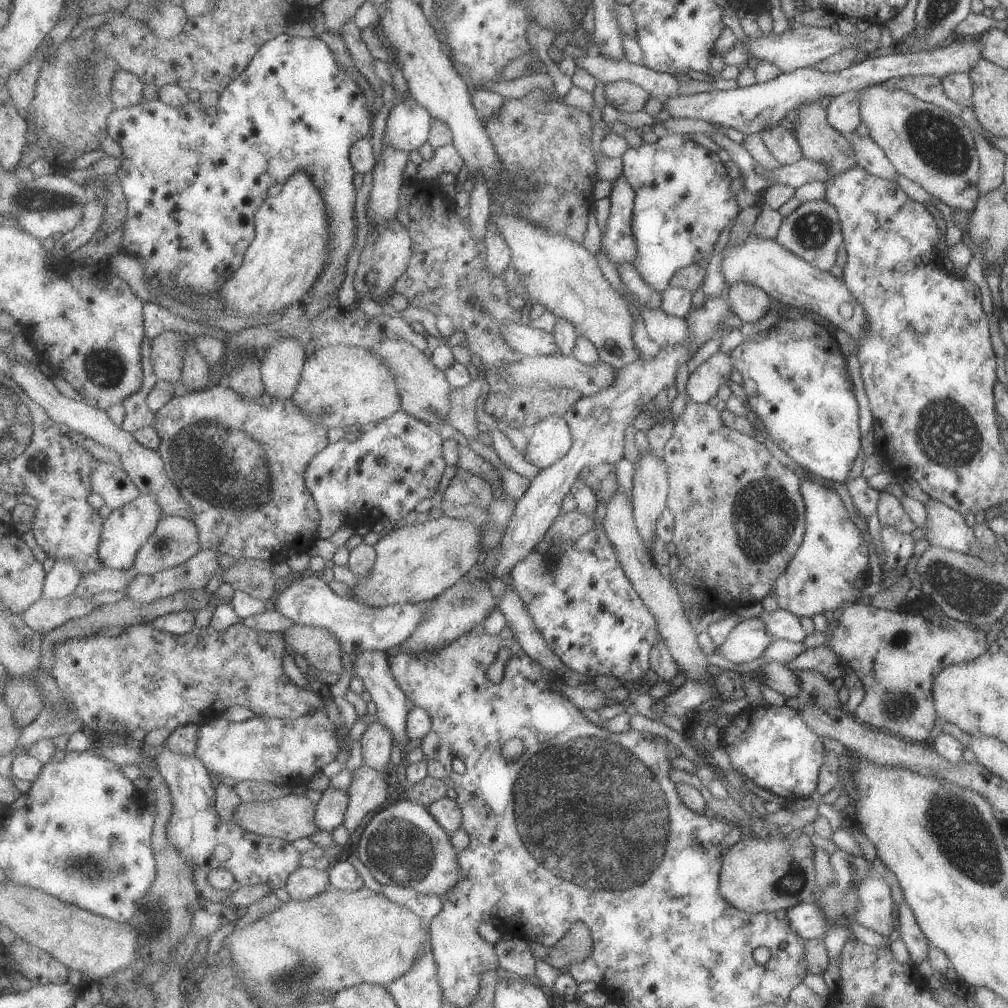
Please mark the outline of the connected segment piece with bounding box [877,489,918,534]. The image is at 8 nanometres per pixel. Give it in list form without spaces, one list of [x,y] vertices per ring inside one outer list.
[[[881,489],[877,513],[880,526],[892,526],[892,528],[900,530],[902,534],[912,534],[918,528],[912,522],[910,516],[908,516],[906,510],[902,508],[900,499],[894,497],[890,492],[884,492]]]

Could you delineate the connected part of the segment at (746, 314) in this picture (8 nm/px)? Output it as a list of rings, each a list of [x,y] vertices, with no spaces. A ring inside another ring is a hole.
[[[738,282],[727,286],[727,291],[730,310],[743,322],[756,322],[771,310],[771,296],[754,284]]]

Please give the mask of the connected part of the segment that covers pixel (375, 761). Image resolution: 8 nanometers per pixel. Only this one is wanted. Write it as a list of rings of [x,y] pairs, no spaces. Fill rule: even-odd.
[[[380,720],[370,724],[361,738],[361,743],[364,750],[364,764],[387,773],[394,768],[392,754],[396,740],[388,726],[384,726]]]

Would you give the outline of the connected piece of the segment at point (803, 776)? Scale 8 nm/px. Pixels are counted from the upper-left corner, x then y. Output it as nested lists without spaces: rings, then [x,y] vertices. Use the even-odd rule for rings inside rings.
[[[786,703],[744,709],[721,733],[721,744],[734,770],[793,804],[809,803],[811,794],[817,790],[820,768],[829,751],[823,741],[806,726],[800,712]]]

